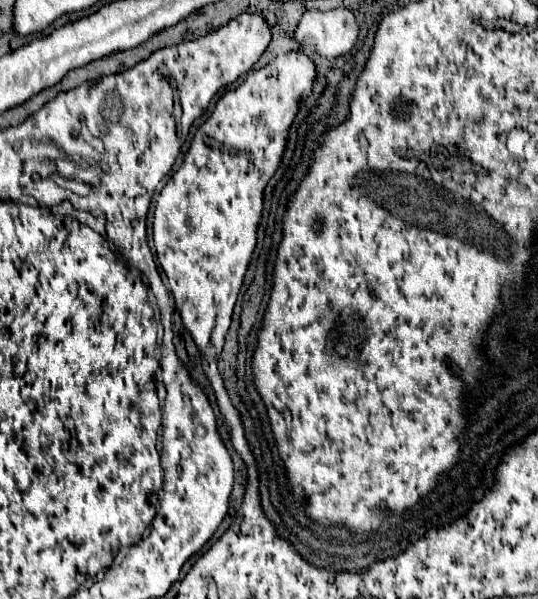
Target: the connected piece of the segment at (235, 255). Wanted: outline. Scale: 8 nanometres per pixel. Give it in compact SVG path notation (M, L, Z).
M303 50L281 54L261 70L251 70L239 88L225 92L217 100L211 116L197 128L183 164L159 192L155 204L153 238L157 258L169 278L183 324L203 354L203 370L231 428L233 444L249 442L243 420L219 374L217 360L257 244L263 190L281 164L289 128L301 102L313 90L315 74L313 58Z

